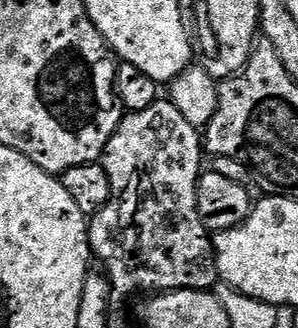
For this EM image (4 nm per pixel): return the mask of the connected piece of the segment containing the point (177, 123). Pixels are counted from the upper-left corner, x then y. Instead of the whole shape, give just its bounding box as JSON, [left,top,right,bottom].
[89,100,219,299]

